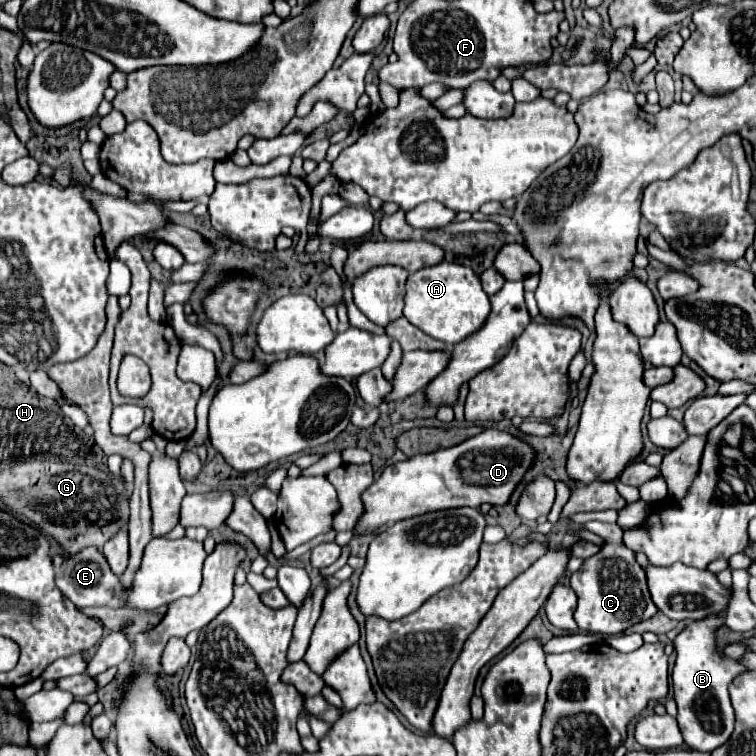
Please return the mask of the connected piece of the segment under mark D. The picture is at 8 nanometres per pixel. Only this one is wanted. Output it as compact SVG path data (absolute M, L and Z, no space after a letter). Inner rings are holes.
M486 429L468 441L428 455L416 455L386 467L378 481L364 491L364 515L354 527L356 535L366 535L382 525L452 507L480 507L482 503L506 505L524 475L534 467L536 451L518 435Z

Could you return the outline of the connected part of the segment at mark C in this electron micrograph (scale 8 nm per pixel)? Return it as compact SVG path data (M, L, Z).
M600 521L586 523L586 529L602 535L608 541L606 545L602 545L602 551L598 555L586 559L582 569L572 573L570 577L570 585L578 595L578 609L574 613L578 629L584 633L616 635L636 623L654 617L658 609L650 599L644 569L636 563L634 553L622 543L622 529L616 523L608 525Z

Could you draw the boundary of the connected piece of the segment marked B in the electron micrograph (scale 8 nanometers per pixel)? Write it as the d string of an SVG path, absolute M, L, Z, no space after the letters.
M724 615L704 617L696 623L688 623L684 631L680 631L674 639L674 649L678 653L674 671L672 671L672 687L674 699L678 705L678 725L684 735L684 743L694 751L714 751L724 745L734 731L734 709L728 697L728 685L738 673L748 671L742 663L726 657L716 647L716 631L724 625Z

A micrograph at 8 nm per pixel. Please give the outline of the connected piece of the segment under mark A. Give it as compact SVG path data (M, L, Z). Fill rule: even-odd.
M442 261L434 267L410 273L404 295L404 317L430 337L456 345L470 333L482 327L490 313L490 299L480 285L480 277L458 263Z

